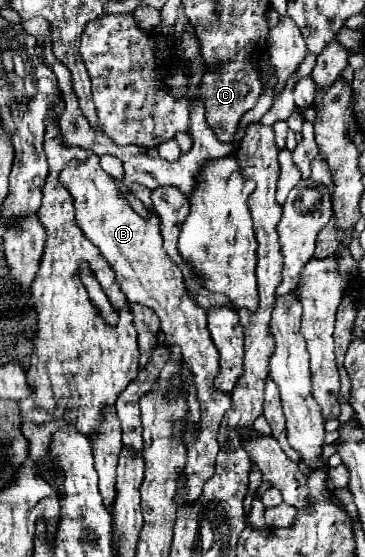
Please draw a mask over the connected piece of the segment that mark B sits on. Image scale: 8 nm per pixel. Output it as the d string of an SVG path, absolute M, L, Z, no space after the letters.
M90 152L86 162L72 160L60 174L62 184L74 198L76 206L76 224L84 232L84 236L102 252L108 260L112 270L116 272L116 280L130 302L144 304L160 318L160 330L164 332L166 344L180 346L184 368L194 374L194 386L198 392L198 404L202 410L200 430L188 430L184 434L188 448L188 462L184 473L187 478L185 501L196 502L202 495L206 480L214 476L216 458L214 454L220 450L216 436L222 424L226 410L230 410L228 394L222 394L214 386L214 378L218 376L220 362L218 350L210 338L206 326L206 310L202 310L196 300L190 296L188 288L184 286L184 276L180 268L170 260L170 256L162 248L162 234L160 234L160 218L150 214L150 220L140 218L116 190L116 180L110 178L98 164L98 156Z

